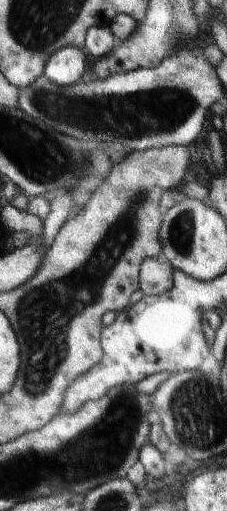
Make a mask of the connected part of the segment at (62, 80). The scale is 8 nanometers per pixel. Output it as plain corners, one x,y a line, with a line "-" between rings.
73,46
58,49
50,57
43,75
57,85
73,85
85,72
85,56
85,51

